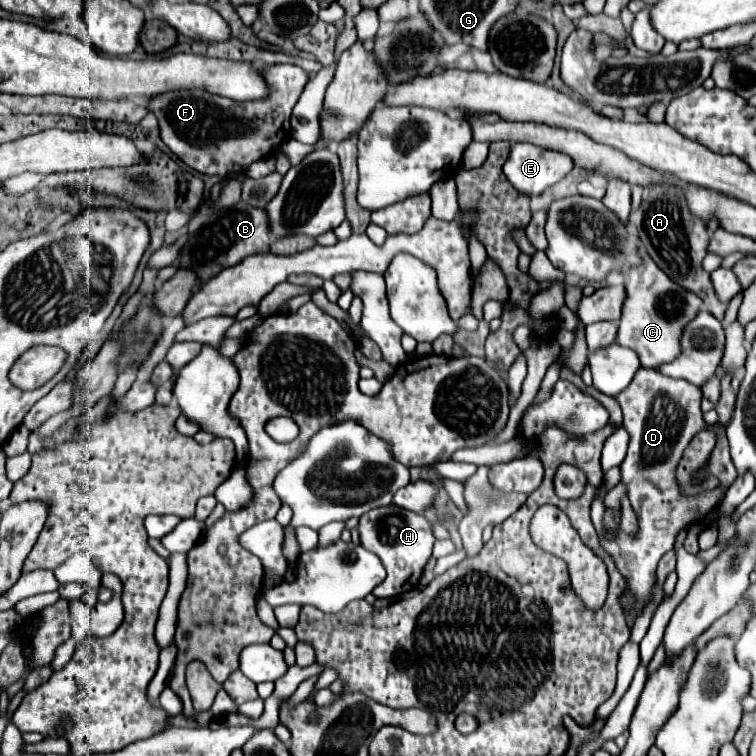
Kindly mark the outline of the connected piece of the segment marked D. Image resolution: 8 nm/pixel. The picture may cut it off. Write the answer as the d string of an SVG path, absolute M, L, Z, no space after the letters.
M640 368L632 384L622 390L616 400L624 412L624 426L630 434L628 454L622 462L622 482L628 486L632 508L636 510L636 514L640 514L640 532L636 536L620 532L620 528L614 524L612 510L606 510L606 526L616 532L616 540L602 538L602 546L618 566L620 558L626 558L628 588L638 596L638 608L634 612L638 616L650 602L650 590L656 580L658 560L674 546L676 534L698 518L698 512L710 512L718 504L720 490L684 498L674 478L684 448L700 430L706 428L706 424L700 422L702 390L698 386L686 380L658 374L658 370Z

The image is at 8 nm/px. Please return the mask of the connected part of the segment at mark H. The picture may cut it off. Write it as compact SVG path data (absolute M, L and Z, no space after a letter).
M396 504L382 506L378 510L370 510L360 518L358 532L360 532L362 546L366 550L374 552L386 568L386 580L372 590L372 594L376 598L390 600L390 598L396 598L418 586L424 566L426 566L428 558L432 556L432 546L436 540L432 534L432 526L434 526L434 522L428 520L424 514L404 510Z

